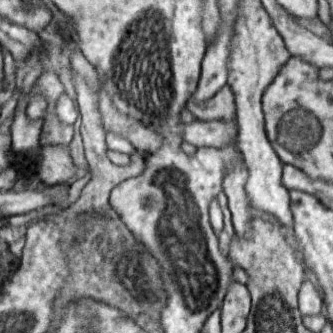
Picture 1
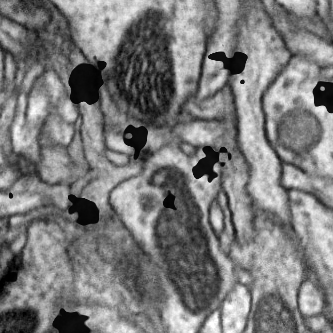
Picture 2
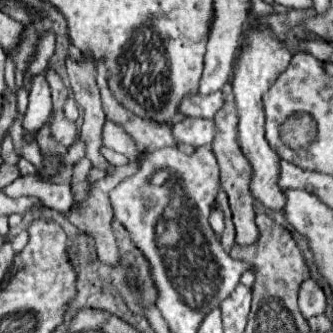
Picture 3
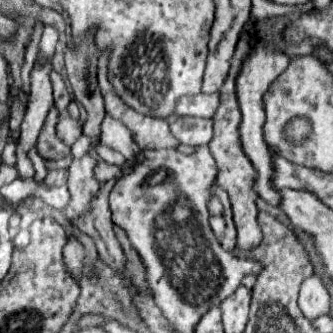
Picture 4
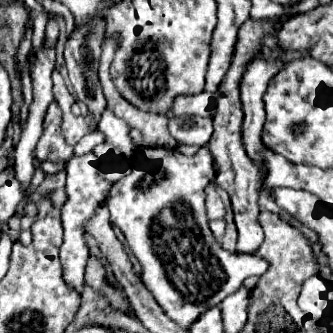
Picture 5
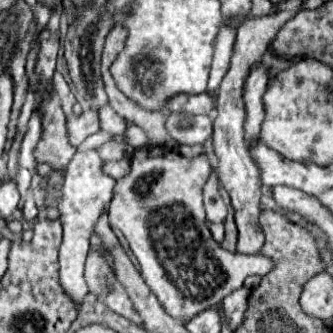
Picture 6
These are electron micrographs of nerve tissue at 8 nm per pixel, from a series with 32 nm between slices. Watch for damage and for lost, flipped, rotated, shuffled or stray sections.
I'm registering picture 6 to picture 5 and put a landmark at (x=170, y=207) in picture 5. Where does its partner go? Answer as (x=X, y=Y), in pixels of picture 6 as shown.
(x=170, y=207)

